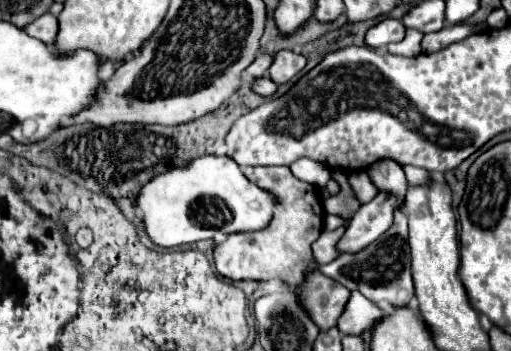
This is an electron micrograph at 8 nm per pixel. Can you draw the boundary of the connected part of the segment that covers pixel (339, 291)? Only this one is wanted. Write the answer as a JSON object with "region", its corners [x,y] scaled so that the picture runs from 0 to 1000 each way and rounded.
{"region":[[[622,769],[599,786],[583,832],[587,832],[587,866],[595,866],[599,889],[626,940],[646,940],[658,929],[685,849],[681,821],[658,809],[658,798],[634,786]]]}

